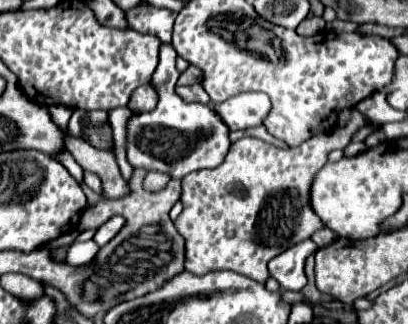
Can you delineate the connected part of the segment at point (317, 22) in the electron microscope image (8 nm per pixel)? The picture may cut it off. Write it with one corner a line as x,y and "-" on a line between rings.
307,17
299,27
297,27
297,33
303,35
303,37
311,37
319,31
325,29
325,21
321,17

